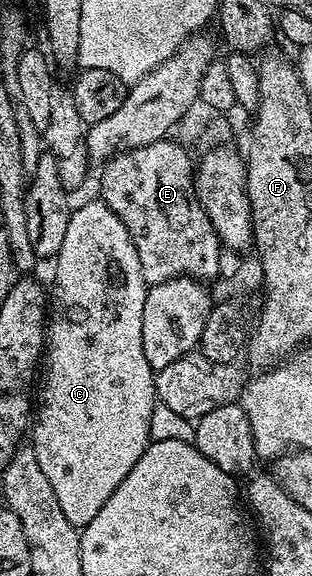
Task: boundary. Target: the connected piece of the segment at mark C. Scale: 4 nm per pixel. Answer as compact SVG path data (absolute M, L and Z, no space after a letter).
M101 200L87 202L84 206L76 205L71 211L69 228L65 232L65 241L61 243L58 254L53 259L55 265L55 298L49 302L49 321L45 326L45 370L47 375L42 375L43 399L37 402L37 417L33 422L33 429L29 434L30 445L35 448L37 464L41 464L41 472L49 479L49 484L53 488L53 493L57 496L57 504L61 504L61 512L65 512L65 520L73 524L76 528L82 528L105 508L105 500L117 492L121 480L133 472L133 464L141 460L141 456L146 452L151 442L149 432L149 420L153 416L153 408L157 405L155 393L156 371L152 370L149 360L145 360L145 348L141 344L141 312L145 312L145 296L148 292L148 285L143 279L141 272L141 260L125 224L110 210Z

